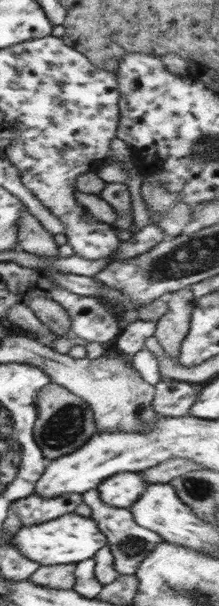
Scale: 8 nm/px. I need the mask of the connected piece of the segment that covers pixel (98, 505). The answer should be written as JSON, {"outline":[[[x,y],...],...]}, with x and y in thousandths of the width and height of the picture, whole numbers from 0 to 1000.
{"outline":[[[416,807],[384,814],[393,837],[420,837],[420,858],[443,865],[447,875],[489,886],[489,898],[521,916],[521,937],[548,947],[612,947],[648,924],[676,917],[676,911],[703,908],[712,898],[749,893],[717,880],[639,870],[621,865],[612,851],[589,838],[548,838],[466,830],[447,807]]]}

